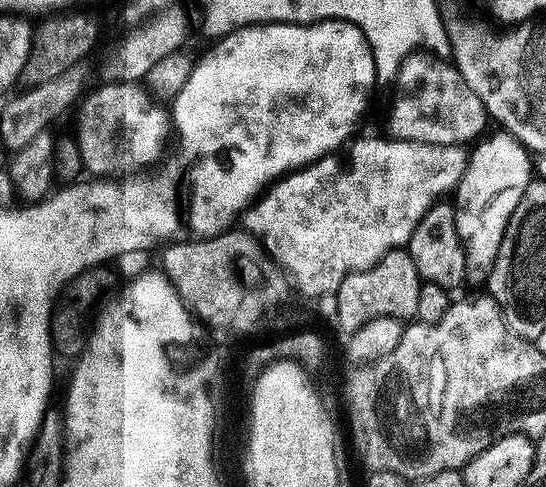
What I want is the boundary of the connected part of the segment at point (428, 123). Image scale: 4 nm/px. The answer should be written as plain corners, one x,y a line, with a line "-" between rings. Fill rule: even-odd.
419,50
408,56
400,66
396,77
398,89
394,92
394,106
390,110
389,135
393,139
466,146
487,131
484,102
472,94
468,82
464,82
453,63
442,58
441,55

